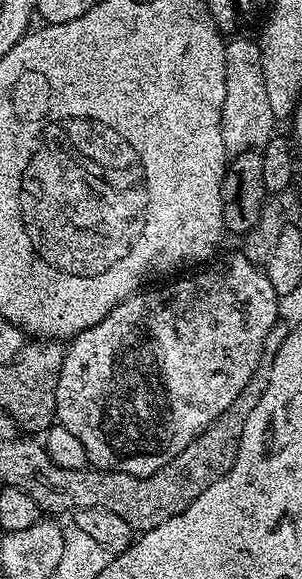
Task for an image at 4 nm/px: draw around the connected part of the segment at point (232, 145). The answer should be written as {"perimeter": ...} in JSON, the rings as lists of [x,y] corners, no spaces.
{"perimeter":[[[235,39],[225,45],[225,100],[221,113],[223,147],[228,154],[261,149],[277,131],[265,81],[263,81],[260,44],[256,40]]]}

